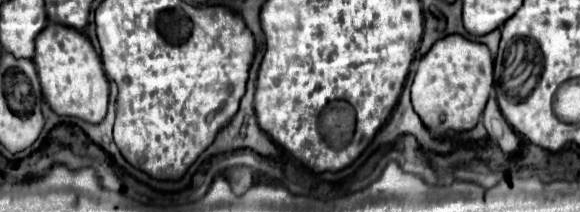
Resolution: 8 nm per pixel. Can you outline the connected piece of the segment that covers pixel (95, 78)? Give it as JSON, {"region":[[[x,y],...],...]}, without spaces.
{"region":[[[48,23],[40,37],[36,37],[36,55],[32,61],[42,83],[42,93],[54,113],[78,117],[88,123],[100,123],[106,117],[110,93],[108,79],[102,69],[100,55],[86,35],[64,25]]]}

